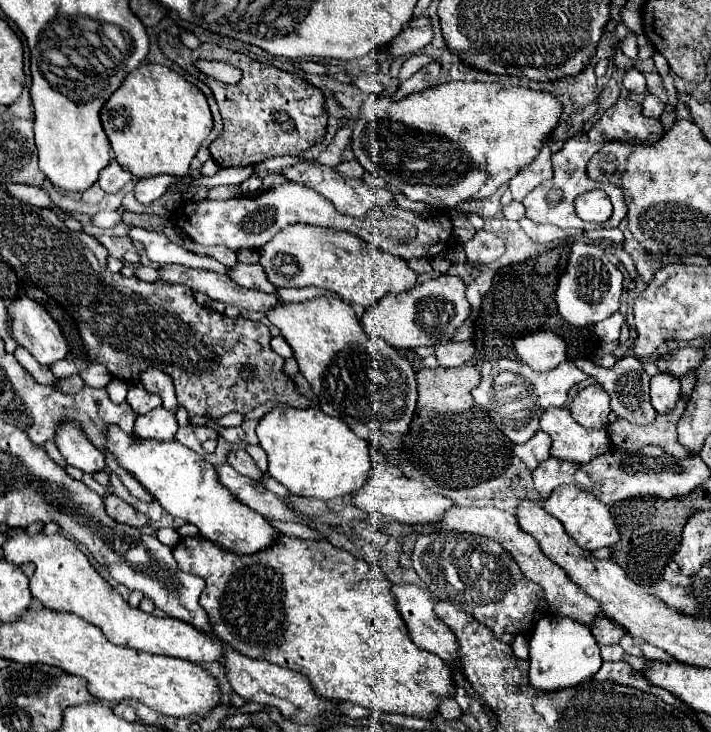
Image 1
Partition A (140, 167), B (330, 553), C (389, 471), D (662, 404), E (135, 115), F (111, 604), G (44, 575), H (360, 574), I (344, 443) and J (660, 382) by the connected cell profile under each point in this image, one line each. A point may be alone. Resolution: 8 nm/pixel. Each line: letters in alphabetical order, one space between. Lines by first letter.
A E
B H
C
D J
F G
I

